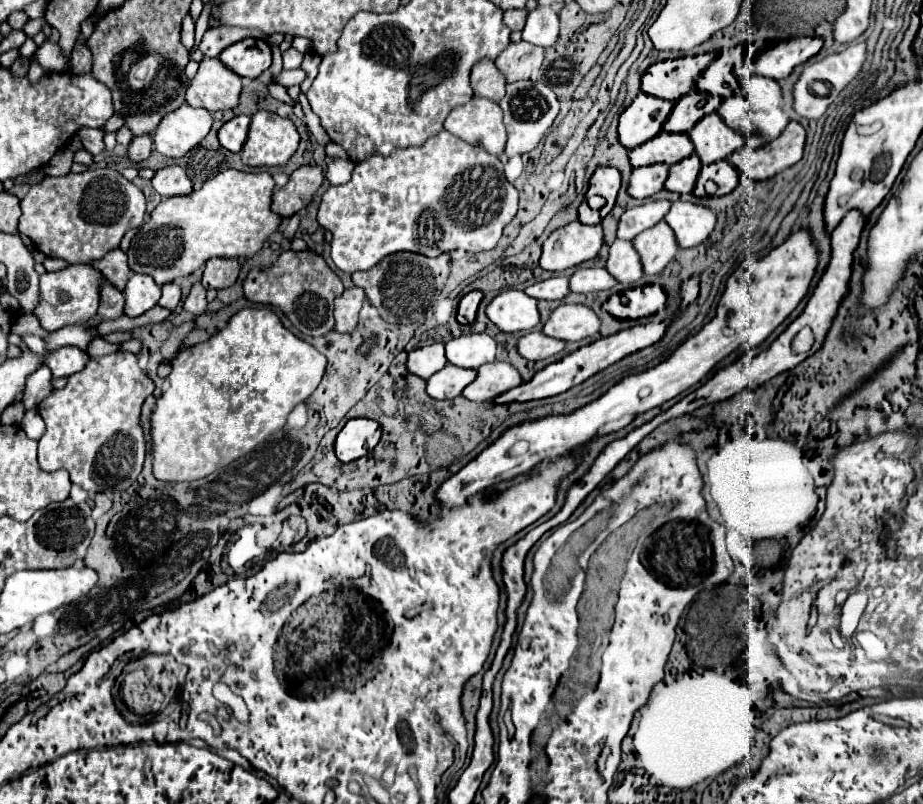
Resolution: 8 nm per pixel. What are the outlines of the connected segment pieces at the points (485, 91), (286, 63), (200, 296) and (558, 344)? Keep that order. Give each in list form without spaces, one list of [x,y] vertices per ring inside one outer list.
[[[481,59],[471,69],[471,87],[475,97],[485,97],[491,101],[499,101],[505,95],[505,77],[495,67],[491,59]]]
[[[289,47],[285,53],[283,53],[283,69],[295,69],[299,67],[303,61],[303,53],[299,53],[297,49]]]
[[[195,283],[189,291],[189,295],[183,301],[183,309],[193,313],[193,315],[201,315],[207,307],[207,299],[205,299],[205,287],[201,283]]]
[[[531,331],[531,333],[523,335],[523,337],[517,341],[517,351],[519,351],[519,355],[521,355],[523,359],[527,359],[527,361],[547,359],[547,357],[559,353],[563,347],[565,347],[563,341],[553,339],[553,337],[547,337],[547,335],[543,335],[541,331]]]

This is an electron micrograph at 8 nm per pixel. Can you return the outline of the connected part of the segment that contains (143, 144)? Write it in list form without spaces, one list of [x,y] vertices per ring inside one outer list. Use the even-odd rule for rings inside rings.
[[[145,135],[145,137],[135,137],[129,145],[129,159],[133,161],[143,161],[151,155],[153,151],[153,139],[151,135]]]

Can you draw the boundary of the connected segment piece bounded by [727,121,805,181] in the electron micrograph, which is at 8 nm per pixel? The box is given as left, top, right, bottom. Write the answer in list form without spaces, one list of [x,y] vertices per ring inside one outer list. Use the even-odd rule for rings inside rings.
[[[791,121],[777,139],[761,145],[761,149],[751,149],[749,145],[743,145],[735,153],[731,153],[727,161],[743,177],[751,181],[763,181],[795,165],[803,155],[803,145],[805,129],[799,123]]]

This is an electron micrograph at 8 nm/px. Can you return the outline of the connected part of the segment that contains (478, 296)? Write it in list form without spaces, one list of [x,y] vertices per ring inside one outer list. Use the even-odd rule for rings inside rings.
[[[471,291],[467,295],[461,297],[459,301],[459,307],[457,307],[457,321],[461,325],[469,325],[475,321],[475,315],[477,315],[477,307],[483,299],[483,293],[481,291]]]

